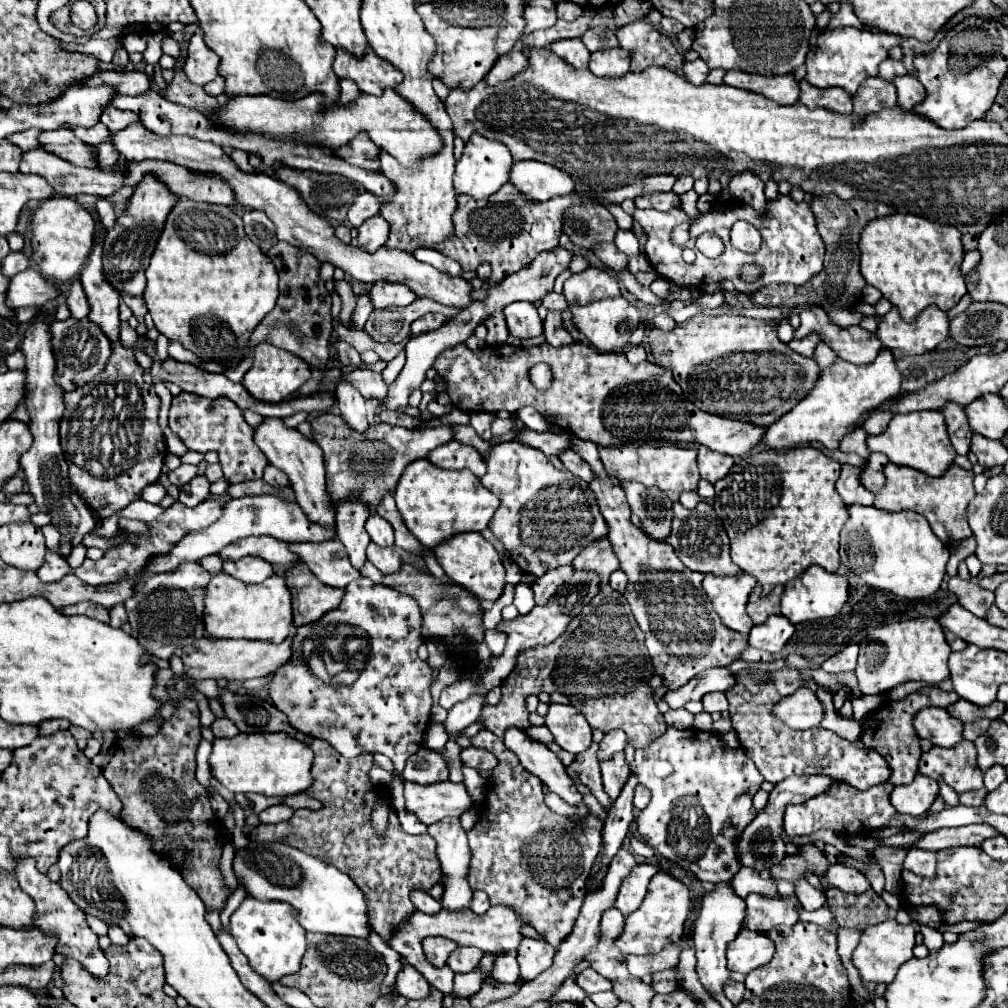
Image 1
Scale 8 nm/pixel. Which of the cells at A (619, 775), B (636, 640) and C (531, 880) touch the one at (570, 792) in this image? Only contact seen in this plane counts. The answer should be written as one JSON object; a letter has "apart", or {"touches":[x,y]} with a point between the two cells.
{"A":"apart","B":{"touches":[512,727]},"C":{"touches":[521,764]}}

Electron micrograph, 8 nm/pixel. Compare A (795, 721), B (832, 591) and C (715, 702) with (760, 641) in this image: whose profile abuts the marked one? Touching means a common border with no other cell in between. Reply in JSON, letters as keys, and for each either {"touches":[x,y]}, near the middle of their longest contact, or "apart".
{"A":"apart","B":{"touches":[787,618]},"C":"apart"}

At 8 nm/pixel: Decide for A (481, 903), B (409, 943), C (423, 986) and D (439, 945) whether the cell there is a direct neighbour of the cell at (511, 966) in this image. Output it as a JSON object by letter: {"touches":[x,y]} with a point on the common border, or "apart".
{"A":"apart","B":{"touches":[506,951]},"C":"apart","D":"apart"}

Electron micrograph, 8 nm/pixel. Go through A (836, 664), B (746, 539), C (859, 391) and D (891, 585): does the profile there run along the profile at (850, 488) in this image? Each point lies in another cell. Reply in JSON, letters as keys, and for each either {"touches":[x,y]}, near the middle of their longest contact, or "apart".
{"A":"apart","B":{"touches":[836,487]},"C":"apart","D":{"touches":[860,503]}}

